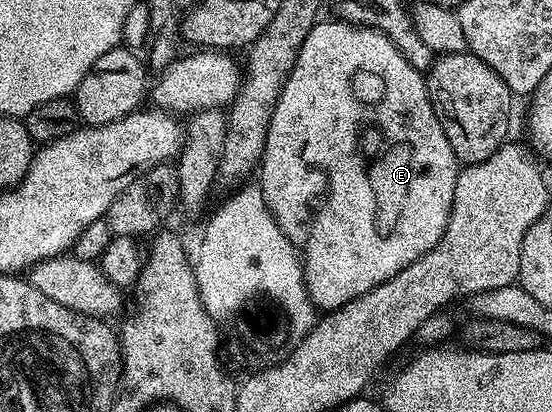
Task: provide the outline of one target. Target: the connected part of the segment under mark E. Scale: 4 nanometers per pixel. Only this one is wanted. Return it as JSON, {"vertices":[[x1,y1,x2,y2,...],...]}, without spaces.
{"vertices":[[317,20,310,35,306,35,306,43,302,43,302,51,298,51,298,59,282,87,282,95,278,95,278,103,270,119,270,131,266,135,266,147,258,166,258,188,264,197,264,205,272,212,272,218,286,239,290,239,290,243,296,246,302,258,304,287,309,302,315,308,317,305,320,311,331,311,340,309,350,303,350,299,358,299,358,295,366,295,366,291,386,283,398,275,398,271,410,267,414,259,426,255,426,251,430,251,438,239,442,239,452,214,458,162,450,147,450,139,446,139,446,131,442,131,442,123,438,123,438,115,434,115,434,107,430,107,425,74,410,67,387,33,374,27,358,29,342,21,324,20]]}

